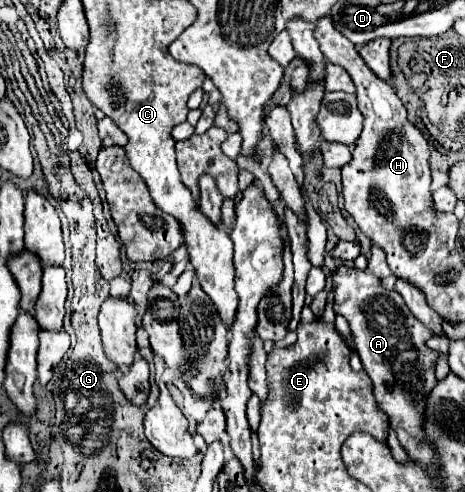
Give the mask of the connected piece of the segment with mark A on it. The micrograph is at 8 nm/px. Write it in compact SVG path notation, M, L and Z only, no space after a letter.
M342 264L336 268L336 272L330 274L330 282L334 286L334 312L344 316L350 324L354 350L358 352L362 366L374 384L374 398L378 406L390 416L390 424L396 430L398 440L408 456L430 466L436 462L436 452L422 438L422 414L426 396L436 384L434 364L438 352L426 346L426 340L432 338L432 334L422 328L398 292L386 290L380 278L368 274L366 270Z

